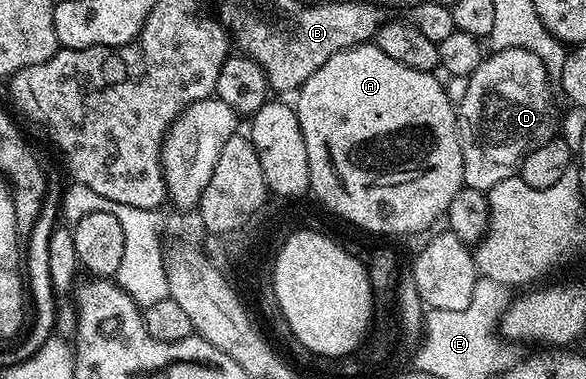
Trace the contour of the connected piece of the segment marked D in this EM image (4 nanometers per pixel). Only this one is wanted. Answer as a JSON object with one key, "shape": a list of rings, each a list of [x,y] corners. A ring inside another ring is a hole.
{"shape":[[[508,48],[502,52],[486,55],[481,65],[468,77],[465,93],[461,96],[461,104],[456,105],[457,133],[459,134],[459,150],[463,150],[463,178],[465,187],[488,193],[495,182],[503,182],[503,178],[511,178],[521,171],[523,158],[531,154],[543,142],[554,139],[559,128],[559,120],[553,117],[553,92],[549,89],[548,80],[551,74],[543,66],[543,62],[535,55],[522,48]]]}

